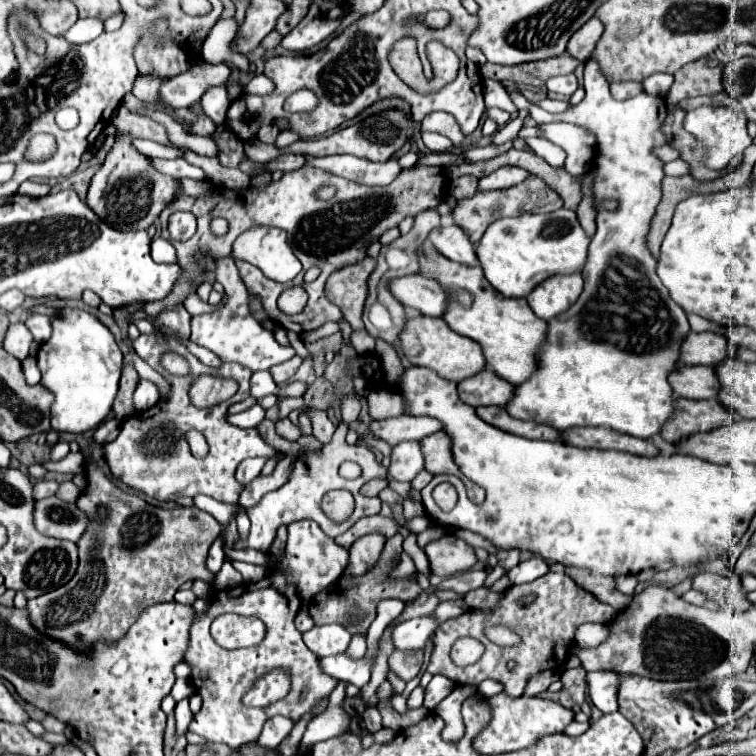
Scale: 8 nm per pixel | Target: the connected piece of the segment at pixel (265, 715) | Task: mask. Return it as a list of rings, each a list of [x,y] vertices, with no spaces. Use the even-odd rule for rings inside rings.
[[[273,571],[265,579],[257,581],[253,585],[253,591],[251,591],[251,583],[243,583],[239,587],[223,589],[223,591],[213,593],[209,607],[205,611],[201,611],[201,613],[195,613],[193,625],[189,629],[189,649],[185,651],[185,659],[183,659],[191,667],[191,675],[189,675],[191,677],[191,683],[197,685],[197,693],[203,699],[203,707],[199,709],[199,713],[193,715],[193,721],[189,725],[189,729],[193,733],[203,735],[209,743],[225,743],[231,749],[237,749],[243,743],[249,743],[249,741],[257,739],[259,737],[259,731],[263,729],[263,725],[267,719],[271,719],[271,717],[276,715],[285,715],[285,717],[291,717],[293,721],[299,721],[321,697],[329,697],[329,693],[337,685],[337,679],[333,679],[333,677],[329,677],[329,675],[325,675],[321,671],[319,659],[303,643],[301,633],[297,631],[297,627],[293,623],[295,621],[295,615],[299,611],[299,605],[301,605],[301,599],[297,595],[297,589],[293,585],[287,585],[285,573],[283,571]],[[223,613],[237,613],[237,615],[261,619],[267,625],[267,637],[263,639],[263,643],[259,643],[255,647],[245,647],[245,649],[223,649],[223,647],[219,647],[215,643],[215,639],[211,637],[209,627],[211,627],[213,619],[219,617],[219,615],[223,615]],[[277,665],[285,665],[285,669],[289,669],[289,673],[293,673],[293,689],[289,691],[289,697],[285,697],[285,699],[281,699],[281,701],[277,701],[273,705],[267,705],[265,709],[261,709],[261,707],[245,707],[241,703],[241,697],[243,697],[245,689],[249,689],[249,685],[257,677],[261,677],[261,673],[269,673],[269,669],[273,669]]]

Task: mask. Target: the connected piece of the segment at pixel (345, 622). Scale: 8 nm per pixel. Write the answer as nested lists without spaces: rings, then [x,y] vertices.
[[[399,533],[395,537],[391,537],[391,539],[387,539],[377,565],[373,565],[373,569],[369,569],[365,575],[357,575],[357,577],[341,575],[333,585],[329,585],[329,589],[323,589],[321,593],[317,593],[317,597],[313,597],[313,605],[309,607],[311,617],[315,619],[315,625],[339,623],[351,635],[357,635],[357,633],[365,635],[369,625],[375,619],[377,601],[381,601],[383,597],[397,597],[401,601],[415,599],[421,593],[421,587],[415,581],[409,581],[409,579],[387,579],[387,573],[393,569],[393,555],[401,553],[401,541],[403,541],[403,537]]]

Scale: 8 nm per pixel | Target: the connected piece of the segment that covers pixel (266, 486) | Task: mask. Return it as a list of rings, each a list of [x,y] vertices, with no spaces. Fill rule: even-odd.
[[[287,455],[287,457],[283,457],[283,459],[277,463],[277,467],[275,467],[275,471],[273,471],[271,475],[267,475],[267,477],[259,475],[259,477],[255,477],[255,479],[243,489],[243,493],[241,493],[241,497],[239,497],[239,505],[243,505],[245,509],[251,509],[253,505],[259,503],[259,499],[261,499],[265,493],[279,489],[279,487],[289,479],[289,473],[291,473],[291,469],[293,469],[293,463],[295,463],[295,457]]]

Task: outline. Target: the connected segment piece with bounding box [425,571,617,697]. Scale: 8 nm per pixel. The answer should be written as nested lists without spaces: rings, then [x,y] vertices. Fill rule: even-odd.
[[[545,573],[543,577],[527,583],[527,585],[513,585],[507,593],[505,599],[501,601],[499,609],[489,611],[489,609],[477,609],[477,611],[467,611],[457,619],[449,619],[445,625],[437,629],[433,635],[433,653],[431,661],[427,663],[427,671],[433,675],[445,675],[457,685],[479,685],[485,679],[495,679],[505,685],[505,693],[511,697],[519,697],[529,681],[539,671],[553,669],[559,671],[567,659],[567,651],[573,645],[573,635],[575,627],[587,621],[593,623],[609,623],[615,617],[615,609],[607,603],[601,603],[595,595],[579,587],[569,575],[565,573]],[[525,593],[537,593],[537,601],[531,605],[517,605],[517,599]],[[489,625],[509,625],[519,637],[521,643],[519,647],[487,647],[483,659],[479,659],[475,665],[469,667],[457,667],[449,659],[449,643],[457,641],[459,637],[477,637],[483,641],[483,627]],[[507,661],[515,661],[515,669],[507,669]]]

